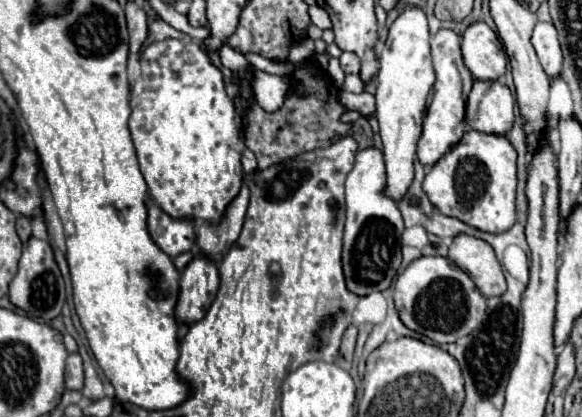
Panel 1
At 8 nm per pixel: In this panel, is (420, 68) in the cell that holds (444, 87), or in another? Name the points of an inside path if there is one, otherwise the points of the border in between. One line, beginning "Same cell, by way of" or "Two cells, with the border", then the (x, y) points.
Two cells, with the border (417, 160), (417, 144), (422, 134), (422, 123), (428, 108), (429, 98), (431, 98), (432, 87), (436, 80), (430, 51), (432, 35)

